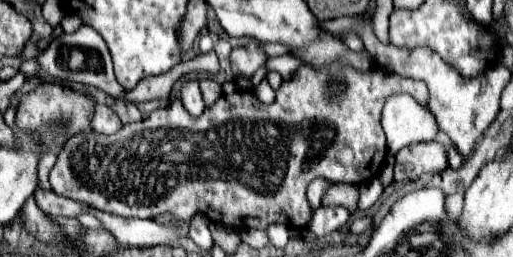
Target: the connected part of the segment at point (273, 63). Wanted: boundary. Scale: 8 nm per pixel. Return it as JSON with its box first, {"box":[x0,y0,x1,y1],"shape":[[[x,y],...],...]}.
{"box":[267,55,303,81],"shape":[[[291,55],[267,59],[267,69],[277,71],[283,81],[287,81],[291,77],[291,73],[295,73],[295,69],[299,69],[301,65],[303,65],[303,61],[299,57],[291,57]]]}

